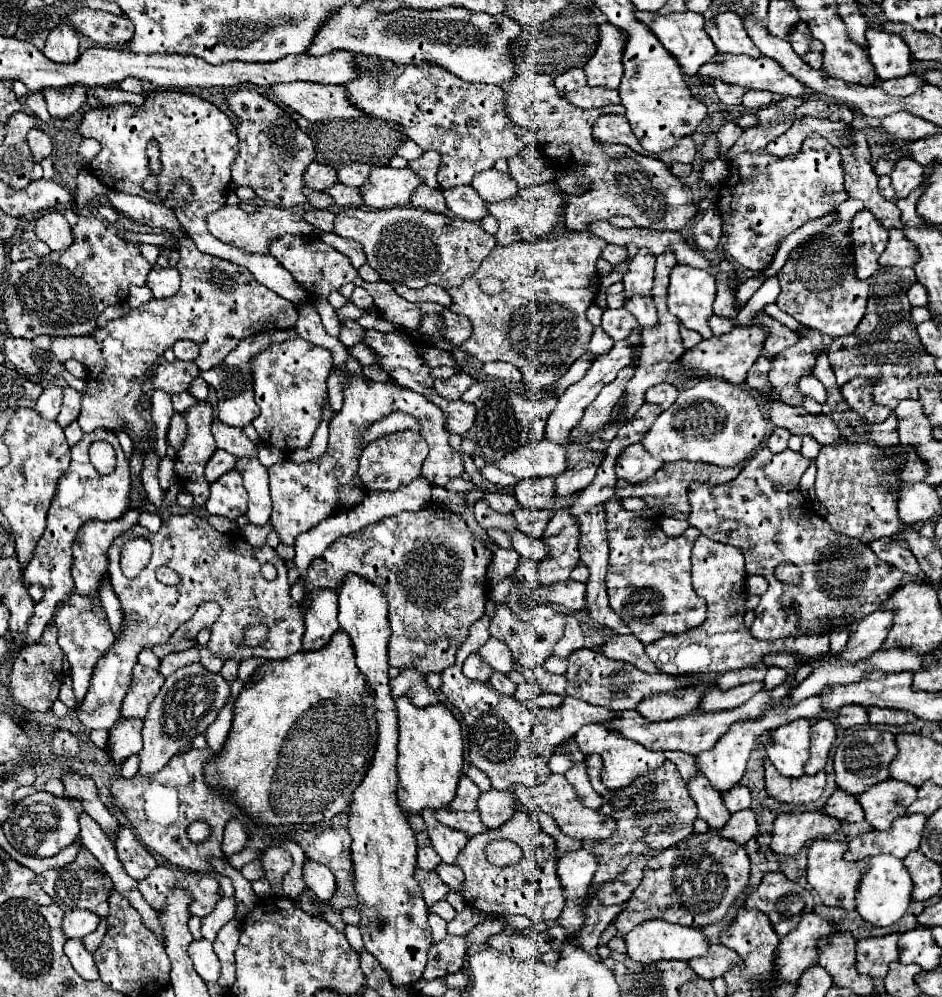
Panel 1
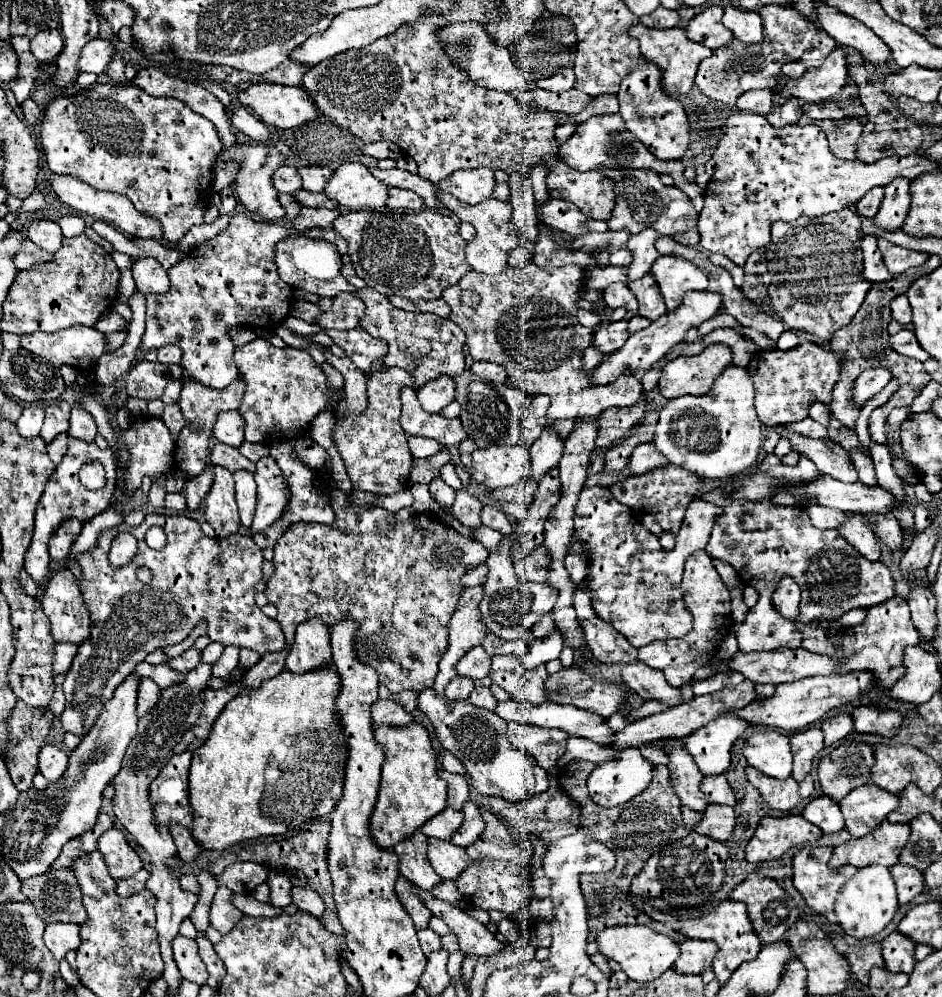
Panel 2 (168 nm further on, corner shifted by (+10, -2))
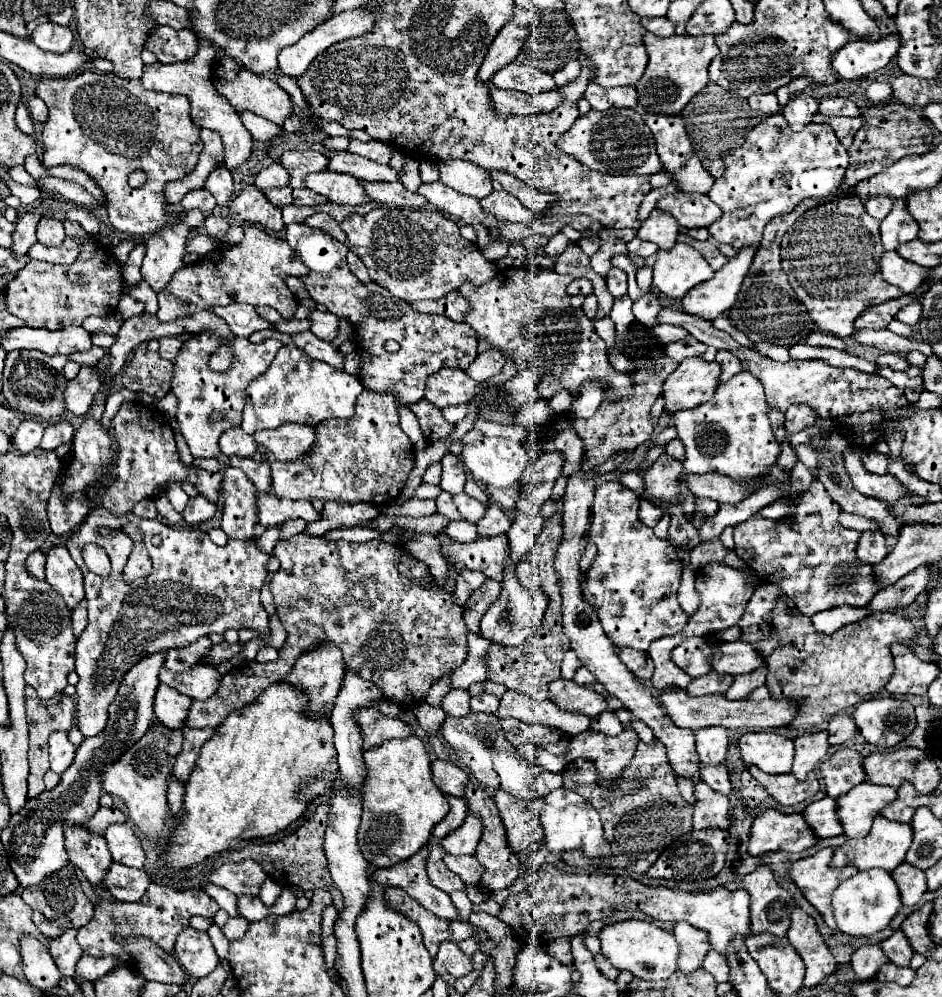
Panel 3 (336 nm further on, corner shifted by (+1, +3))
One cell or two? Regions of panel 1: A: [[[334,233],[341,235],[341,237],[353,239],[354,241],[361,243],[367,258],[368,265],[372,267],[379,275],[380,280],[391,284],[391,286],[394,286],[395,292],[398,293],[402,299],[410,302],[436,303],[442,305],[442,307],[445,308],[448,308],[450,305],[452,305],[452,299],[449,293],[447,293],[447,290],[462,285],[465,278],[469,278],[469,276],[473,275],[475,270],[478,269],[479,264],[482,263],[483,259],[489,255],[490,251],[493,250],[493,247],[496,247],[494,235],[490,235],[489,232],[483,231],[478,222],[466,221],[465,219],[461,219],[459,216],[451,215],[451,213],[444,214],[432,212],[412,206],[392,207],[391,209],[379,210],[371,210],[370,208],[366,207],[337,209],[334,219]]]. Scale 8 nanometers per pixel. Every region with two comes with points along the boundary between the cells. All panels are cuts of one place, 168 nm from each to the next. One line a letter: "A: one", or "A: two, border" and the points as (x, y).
A: two, border (394, 286), (401, 284), (415, 289), (432, 283), (446, 290)

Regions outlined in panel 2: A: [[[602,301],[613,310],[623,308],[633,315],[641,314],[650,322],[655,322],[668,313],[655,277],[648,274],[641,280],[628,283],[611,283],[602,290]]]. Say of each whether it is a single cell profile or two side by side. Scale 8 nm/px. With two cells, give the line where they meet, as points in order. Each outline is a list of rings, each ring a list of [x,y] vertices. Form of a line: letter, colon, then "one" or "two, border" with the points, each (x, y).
A: two, border (627, 283), (638, 302), (639, 313)

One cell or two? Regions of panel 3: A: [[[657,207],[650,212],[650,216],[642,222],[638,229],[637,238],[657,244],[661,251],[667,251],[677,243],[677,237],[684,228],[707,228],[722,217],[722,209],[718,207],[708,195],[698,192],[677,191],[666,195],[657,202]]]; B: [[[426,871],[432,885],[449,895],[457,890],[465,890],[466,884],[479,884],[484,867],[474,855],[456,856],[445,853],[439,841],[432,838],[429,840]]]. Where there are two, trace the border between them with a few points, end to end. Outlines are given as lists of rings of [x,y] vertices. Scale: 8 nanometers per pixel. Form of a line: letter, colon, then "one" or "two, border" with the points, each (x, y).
A: two, border (656, 207), (667, 211), (682, 228)
B: two, border (445, 853), (442, 859), (443, 863), (465, 884)

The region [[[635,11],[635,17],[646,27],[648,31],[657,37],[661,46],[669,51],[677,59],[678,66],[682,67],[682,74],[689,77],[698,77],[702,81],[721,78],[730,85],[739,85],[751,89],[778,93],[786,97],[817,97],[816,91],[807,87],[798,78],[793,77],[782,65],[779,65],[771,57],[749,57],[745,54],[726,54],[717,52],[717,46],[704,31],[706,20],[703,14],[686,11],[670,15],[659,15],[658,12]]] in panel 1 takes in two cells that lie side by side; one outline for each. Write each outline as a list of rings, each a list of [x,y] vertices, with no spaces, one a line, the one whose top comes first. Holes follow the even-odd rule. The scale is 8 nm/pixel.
[[[635,11],[635,17],[646,27],[648,31],[657,37],[661,46],[669,51],[677,59],[678,66],[682,67],[682,74],[689,77],[697,76],[700,68],[712,61],[712,57],[717,54],[717,46],[704,31],[706,20],[703,14],[686,11],[686,13],[676,13],[670,15],[659,15],[658,12]]]
[[[717,52],[717,54],[712,57],[711,62],[700,68],[696,77],[702,81],[721,78],[721,80],[724,80],[725,83],[729,83],[730,85],[739,85],[751,89],[768,91],[770,93],[778,93],[786,97],[817,97],[816,91],[807,87],[807,85],[798,80],[798,78],[790,75],[775,59],[766,56],[755,58],[745,54],[736,55]]]

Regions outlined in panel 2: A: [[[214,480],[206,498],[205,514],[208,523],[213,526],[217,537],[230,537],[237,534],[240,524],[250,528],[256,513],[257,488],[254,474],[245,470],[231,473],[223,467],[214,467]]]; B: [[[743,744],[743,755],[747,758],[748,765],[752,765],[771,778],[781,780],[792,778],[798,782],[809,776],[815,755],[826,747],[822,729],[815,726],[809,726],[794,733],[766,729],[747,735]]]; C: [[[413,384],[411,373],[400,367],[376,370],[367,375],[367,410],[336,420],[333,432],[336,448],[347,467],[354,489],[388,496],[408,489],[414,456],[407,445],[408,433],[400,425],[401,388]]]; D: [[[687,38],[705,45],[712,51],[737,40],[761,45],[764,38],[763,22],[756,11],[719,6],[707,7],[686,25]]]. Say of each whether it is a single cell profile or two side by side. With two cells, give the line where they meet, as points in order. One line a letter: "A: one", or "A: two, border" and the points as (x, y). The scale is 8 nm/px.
A: two, border (234, 474), (235, 502), (240, 523)
B: two, border (791, 733), (789, 736), (789, 748), (792, 756), (791, 777)
C: one
D: two, border (724, 9), (721, 22), (736, 37)

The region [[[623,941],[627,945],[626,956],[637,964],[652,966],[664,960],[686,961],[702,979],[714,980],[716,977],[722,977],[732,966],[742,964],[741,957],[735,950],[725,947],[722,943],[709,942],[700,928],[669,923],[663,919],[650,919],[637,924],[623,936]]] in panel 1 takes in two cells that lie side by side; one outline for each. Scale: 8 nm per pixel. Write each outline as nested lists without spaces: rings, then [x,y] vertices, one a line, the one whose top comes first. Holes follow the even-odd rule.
[[[650,919],[637,924],[623,936],[623,941],[627,945],[626,956],[642,966],[652,966],[664,960],[689,961],[689,959],[704,956],[709,942],[700,928],[669,923],[663,919]]]
[[[708,942],[706,955],[689,959],[686,963],[702,979],[714,980],[716,977],[722,977],[732,966],[742,964],[742,960],[730,947],[725,947],[722,943]]]

